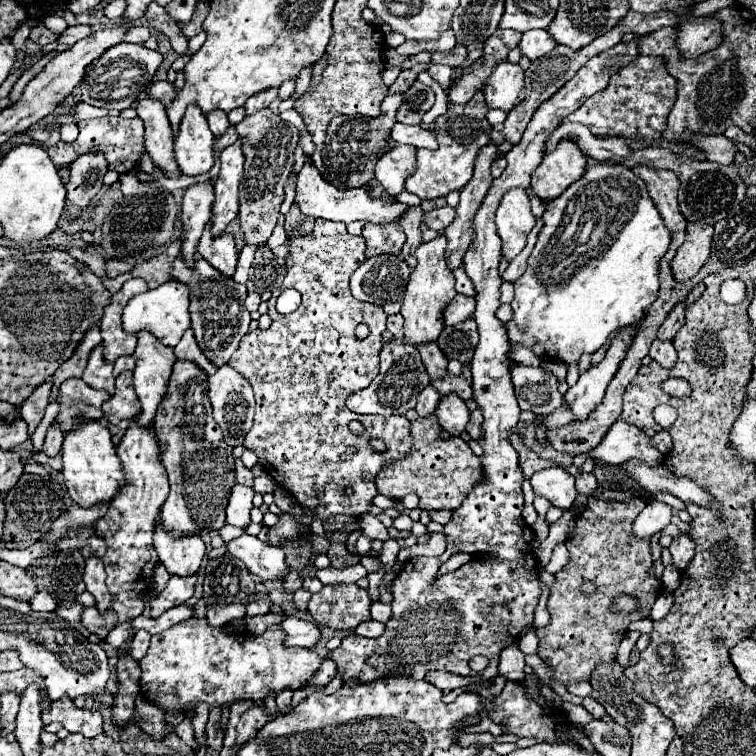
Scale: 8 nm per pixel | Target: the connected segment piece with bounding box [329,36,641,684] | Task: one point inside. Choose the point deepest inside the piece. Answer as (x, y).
(439, 622)

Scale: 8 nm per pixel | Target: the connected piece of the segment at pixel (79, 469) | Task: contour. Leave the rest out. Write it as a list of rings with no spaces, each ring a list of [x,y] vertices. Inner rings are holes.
[[[79,420],[73,430],[69,430],[63,438],[61,446],[63,456],[63,478],[69,496],[79,506],[93,506],[103,500],[115,498],[115,492],[119,490],[119,484],[123,484],[123,472],[121,464],[115,452],[115,446],[111,442],[111,432],[101,426],[99,420]]]

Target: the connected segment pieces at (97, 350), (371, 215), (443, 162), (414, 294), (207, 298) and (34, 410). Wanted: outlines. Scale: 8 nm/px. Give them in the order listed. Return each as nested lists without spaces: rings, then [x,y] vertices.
[[[103,344],[95,346],[89,354],[87,360],[87,368],[81,376],[89,386],[99,388],[99,390],[107,390],[109,394],[113,394],[115,390],[115,378],[113,378],[113,364],[105,362],[103,358]]]
[[[305,164],[303,170],[297,174],[297,188],[295,188],[295,204],[299,206],[299,210],[305,216],[313,216],[313,218],[325,218],[325,220],[335,220],[335,222],[355,222],[355,220],[363,220],[363,222],[393,222],[399,220],[399,216],[407,210],[405,204],[385,204],[383,198],[369,198],[365,188],[351,188],[347,192],[339,192],[337,188],[331,188],[331,184],[327,184],[323,180],[323,176],[319,174],[319,170],[313,164]]]
[[[481,90],[473,94],[473,98],[465,104],[453,104],[449,102],[447,112],[439,118],[435,118],[431,132],[435,134],[439,148],[437,150],[417,150],[415,154],[415,172],[407,176],[405,190],[411,194],[417,194],[421,200],[447,196],[451,190],[461,190],[473,176],[473,164],[477,160],[479,150],[489,144],[491,140],[491,124],[487,122],[487,104]]]
[[[439,232],[437,238],[423,242],[415,252],[417,266],[411,272],[407,292],[405,292],[403,304],[401,304],[401,314],[405,318],[405,340],[407,340],[407,344],[423,344],[423,342],[437,340],[437,336],[443,328],[441,310],[457,294],[453,272],[449,272],[449,268],[447,268],[445,248],[447,248],[447,238],[443,236],[443,232]]]
[[[177,256],[175,262],[173,262],[171,276],[189,286],[191,328],[195,332],[195,338],[197,338],[199,348],[203,350],[203,354],[215,366],[229,362],[231,354],[239,346],[239,340],[243,338],[243,334],[247,334],[249,322],[251,322],[251,316],[245,308],[245,296],[247,296],[245,284],[237,284],[233,278],[223,276],[221,272],[217,272],[217,268],[213,268],[203,258],[197,258],[195,266],[189,268],[185,264],[185,260],[181,256]]]
[[[45,380],[41,382],[33,392],[31,396],[21,404],[21,416],[23,420],[29,424],[29,432],[33,434],[37,424],[41,422],[43,418],[43,412],[45,412],[45,406],[49,404],[49,390],[51,390],[51,382]]]

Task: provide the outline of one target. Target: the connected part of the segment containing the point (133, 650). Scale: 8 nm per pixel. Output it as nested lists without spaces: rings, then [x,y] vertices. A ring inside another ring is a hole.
[[[139,630],[139,632],[131,638],[131,642],[129,642],[129,648],[127,648],[129,656],[135,658],[135,660],[141,660],[141,658],[145,656],[147,648],[149,648],[149,638],[151,638],[151,634]]]

